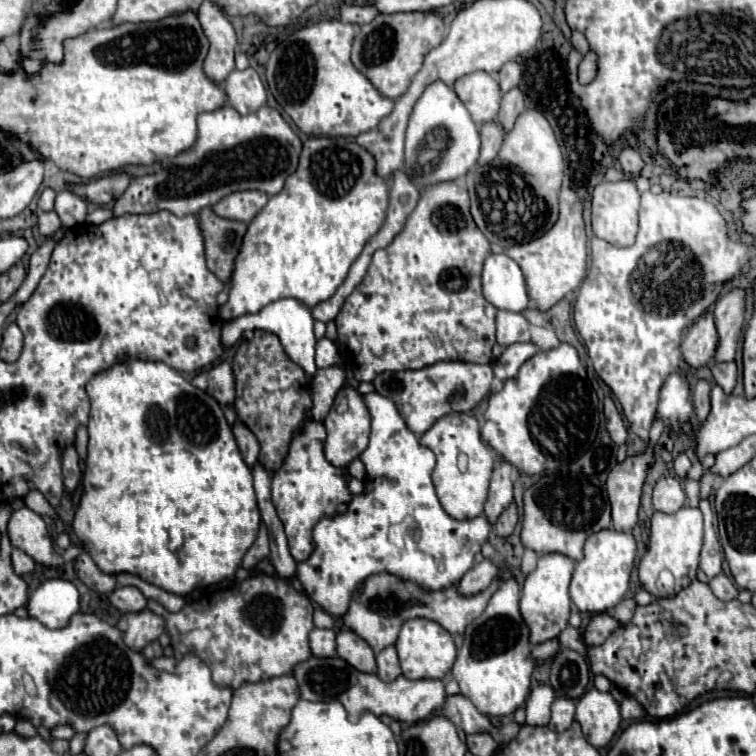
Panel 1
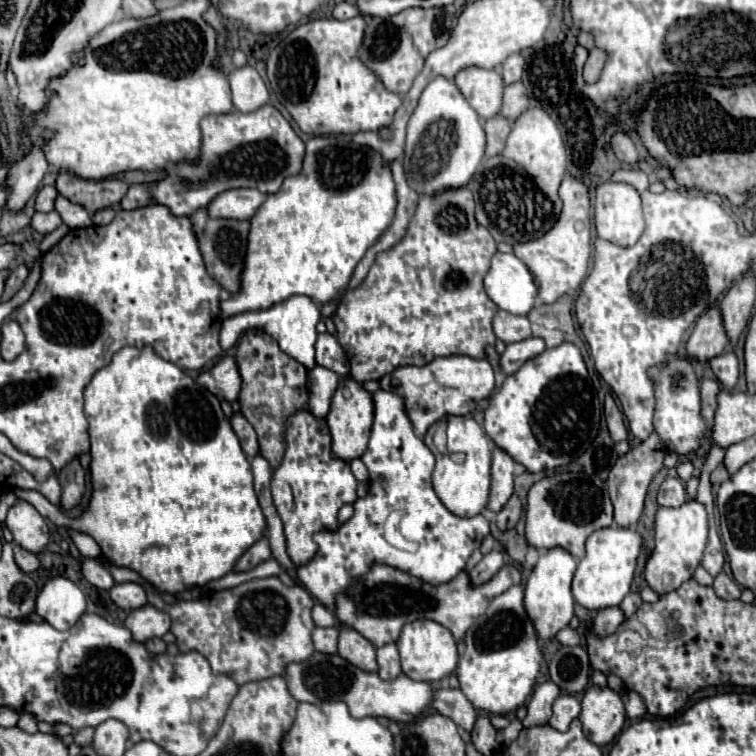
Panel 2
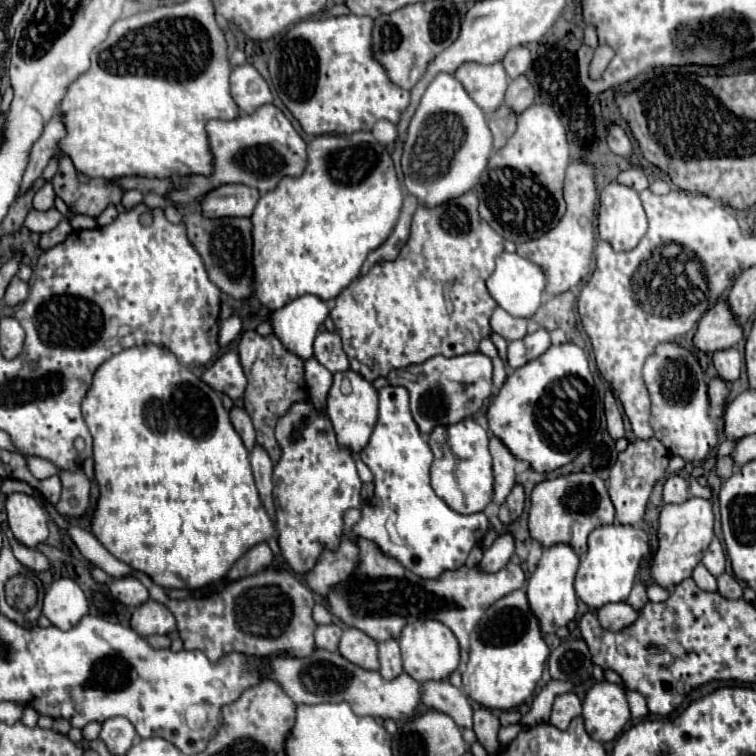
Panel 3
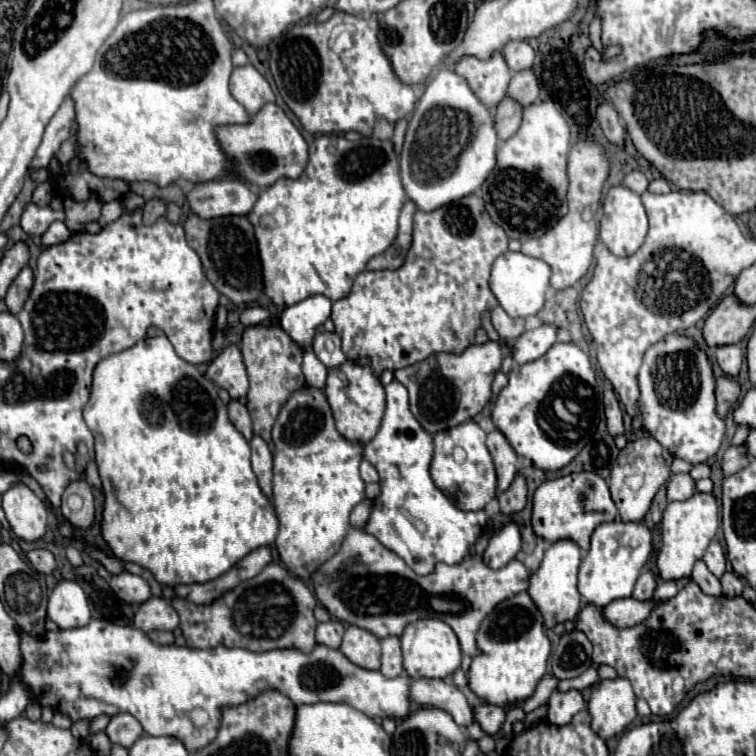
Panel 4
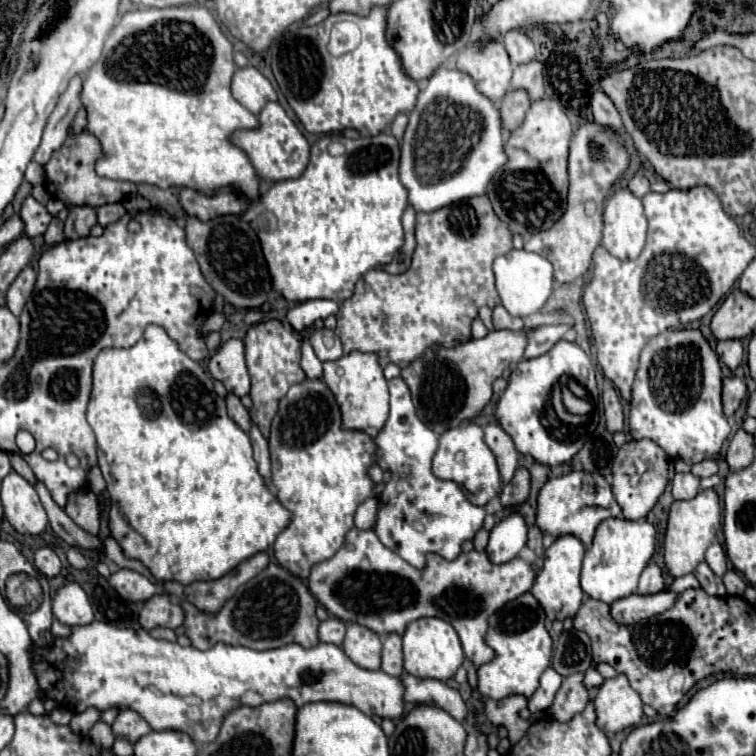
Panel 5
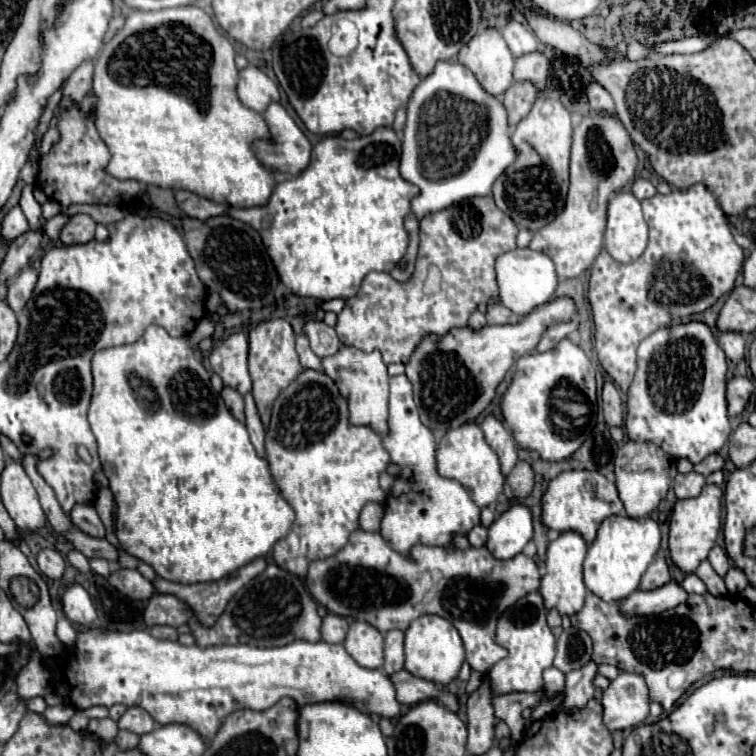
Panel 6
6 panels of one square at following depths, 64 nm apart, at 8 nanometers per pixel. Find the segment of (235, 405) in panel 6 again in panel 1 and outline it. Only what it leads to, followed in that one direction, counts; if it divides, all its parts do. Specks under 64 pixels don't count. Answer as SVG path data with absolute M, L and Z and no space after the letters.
M236 422L234 424L234 438L238 442L238 448L240 448L240 454L244 458L244 462L248 464L248 468L252 470L256 460L258 460L258 452L260 452L260 444L256 440L256 436L252 436L252 432L242 424L242 422Z

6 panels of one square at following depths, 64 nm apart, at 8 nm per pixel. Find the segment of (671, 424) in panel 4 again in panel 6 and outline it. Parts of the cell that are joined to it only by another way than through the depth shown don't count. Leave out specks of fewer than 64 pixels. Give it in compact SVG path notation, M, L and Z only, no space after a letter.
M702 322L670 326L648 336L638 348L638 370L628 390L626 432L632 440L648 440L668 452L672 458L686 458L692 464L716 454L728 440L732 428L726 412L726 356L716 344L710 328Z

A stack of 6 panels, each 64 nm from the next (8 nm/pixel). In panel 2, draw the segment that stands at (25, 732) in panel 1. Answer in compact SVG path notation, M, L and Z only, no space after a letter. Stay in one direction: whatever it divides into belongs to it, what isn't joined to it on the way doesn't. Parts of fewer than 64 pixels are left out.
M28 712L20 714L20 720L18 720L18 728L20 728L20 730L24 730L24 732L28 732L28 734L34 734L34 732L38 732L34 716L32 716L32 714L28 714Z

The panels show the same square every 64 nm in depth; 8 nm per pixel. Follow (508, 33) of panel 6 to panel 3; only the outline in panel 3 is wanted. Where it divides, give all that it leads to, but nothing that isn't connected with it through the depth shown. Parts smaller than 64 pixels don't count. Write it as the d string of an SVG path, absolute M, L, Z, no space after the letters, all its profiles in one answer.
M514 48L512 52L508 52L508 56L504 56L502 60L504 70L510 78L518 78L522 76L530 66L532 66L532 58L530 58L530 50L528 48Z

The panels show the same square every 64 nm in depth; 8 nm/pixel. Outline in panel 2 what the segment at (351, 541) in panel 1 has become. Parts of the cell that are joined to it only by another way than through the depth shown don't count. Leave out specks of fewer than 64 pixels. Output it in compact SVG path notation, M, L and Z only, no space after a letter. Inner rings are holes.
M384 390L374 392L372 398L374 424L368 450L362 454L362 462L370 472L370 490L364 498L354 502L354 516L338 526L338 530L324 528L314 534L318 552L308 564L296 568L296 576L308 594L330 610L336 610L336 594L340 594L354 578L366 574L372 568L372 562L398 568L432 586L450 582L466 570L468 558L476 548L480 548L482 538L490 532L490 522L482 514L474 518L458 518L438 500L430 480L436 458L432 450L414 434L402 400ZM406 502L408 508L416 508L416 512L420 512L418 518L422 522L422 536L416 544L416 552L394 548L384 538L386 518L392 510L406 506Z

